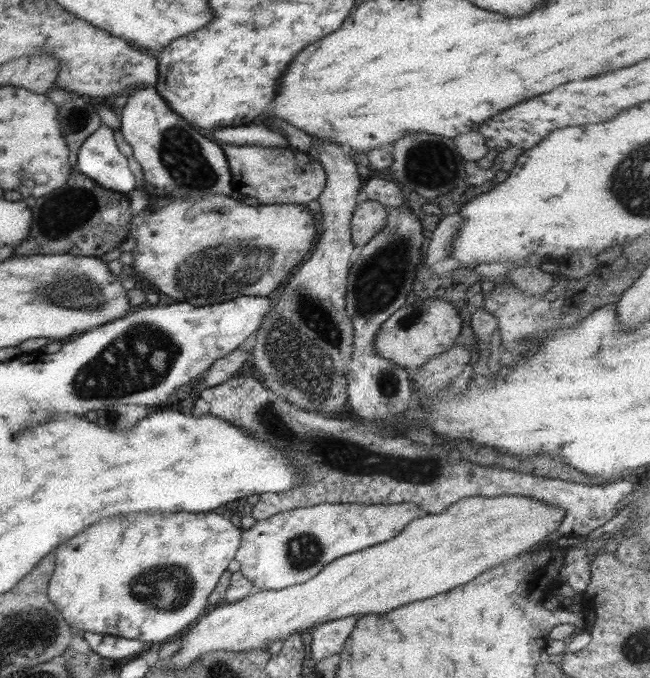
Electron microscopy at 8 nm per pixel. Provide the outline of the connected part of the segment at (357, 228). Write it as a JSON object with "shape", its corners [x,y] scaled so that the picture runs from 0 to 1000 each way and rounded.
{"shape":[[[575,296],[551,299],[540,322],[540,354],[560,363],[597,330],[597,307]]]}

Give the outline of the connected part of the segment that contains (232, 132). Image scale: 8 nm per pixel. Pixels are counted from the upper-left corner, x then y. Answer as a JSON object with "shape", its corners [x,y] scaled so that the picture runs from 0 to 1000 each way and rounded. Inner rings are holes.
{"shape":[[[385,183],[385,186],[372,186],[372,189],[332,189],[329,192],[329,204],[342,206],[346,211],[358,214],[400,214],[406,217],[446,217],[440,204],[434,204],[431,198],[397,186],[397,183]]]}

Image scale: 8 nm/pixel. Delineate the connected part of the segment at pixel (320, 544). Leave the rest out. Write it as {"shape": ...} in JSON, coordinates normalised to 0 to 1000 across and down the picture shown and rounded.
{"shape":[[[498,742],[474,749],[446,751],[409,767],[394,768],[394,774],[388,779],[371,783],[371,799],[362,824],[371,832],[368,844],[388,858],[392,870],[435,870],[478,855],[511,826],[603,796],[628,771],[651,758],[652,752],[635,742],[583,745]]]}

